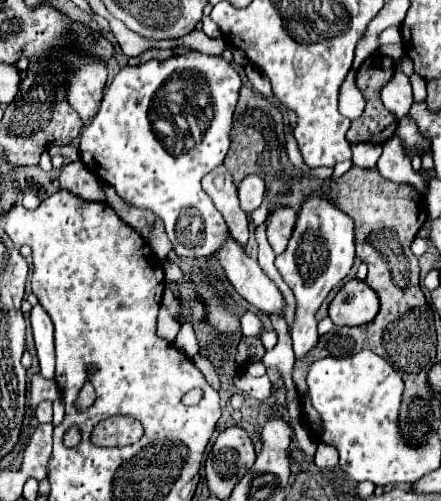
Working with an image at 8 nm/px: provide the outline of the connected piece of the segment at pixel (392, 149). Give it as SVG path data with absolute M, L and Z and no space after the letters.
M394 135L386 143L382 143L382 155L380 155L376 167L382 173L382 177L395 183L410 184L419 193L425 194L425 181L412 168L410 151L402 145L402 139L398 135Z

